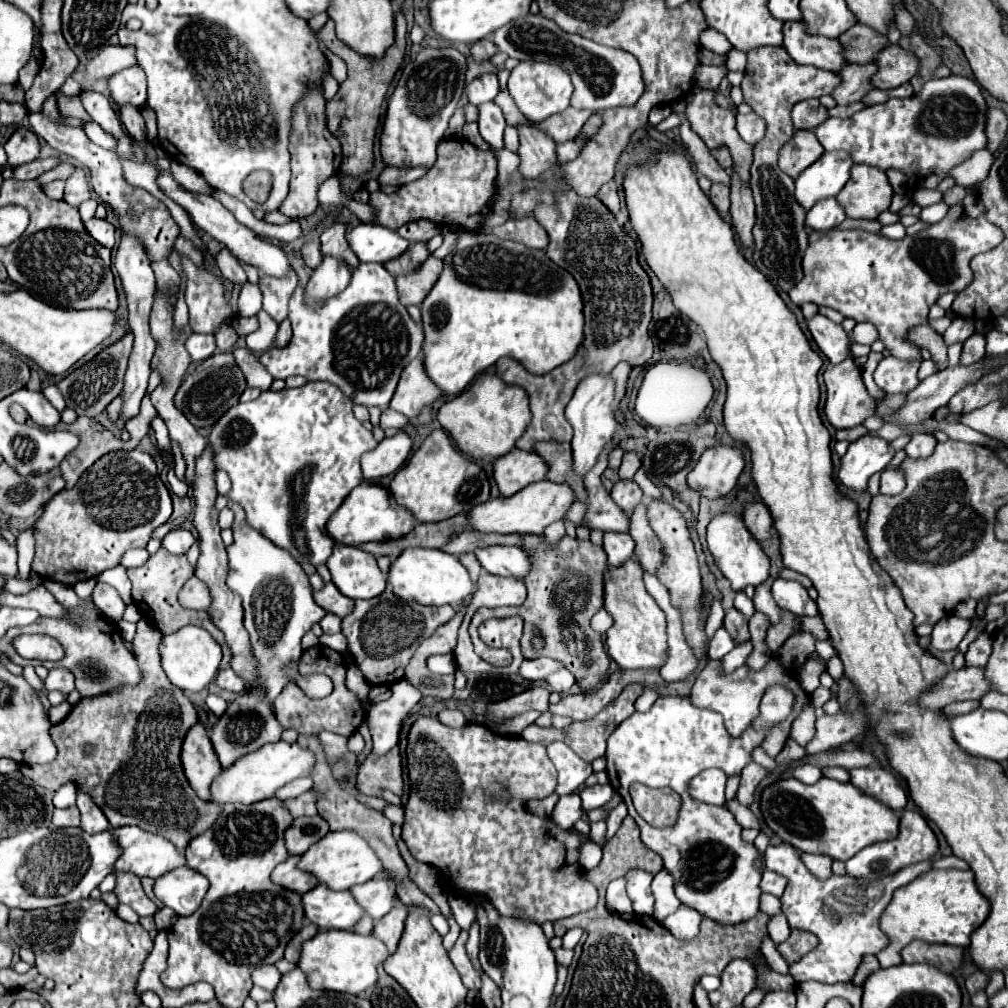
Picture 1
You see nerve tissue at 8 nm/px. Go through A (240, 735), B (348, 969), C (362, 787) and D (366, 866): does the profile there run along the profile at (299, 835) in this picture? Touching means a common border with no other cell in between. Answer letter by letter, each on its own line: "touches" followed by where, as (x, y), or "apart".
A: apart
B: apart
C: apart
D: touches (315, 842)

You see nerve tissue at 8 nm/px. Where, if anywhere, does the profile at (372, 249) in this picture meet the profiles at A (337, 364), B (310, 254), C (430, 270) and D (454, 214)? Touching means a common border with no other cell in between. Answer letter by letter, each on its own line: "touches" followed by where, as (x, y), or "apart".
A: touches (372, 262)
B: apart
C: apart
D: touches (386, 226)

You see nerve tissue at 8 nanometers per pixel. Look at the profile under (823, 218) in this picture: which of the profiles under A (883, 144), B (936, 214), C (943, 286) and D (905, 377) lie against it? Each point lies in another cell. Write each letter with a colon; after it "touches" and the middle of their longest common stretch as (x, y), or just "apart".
A: apart
B: apart
C: touches (824, 230)
D: apart

